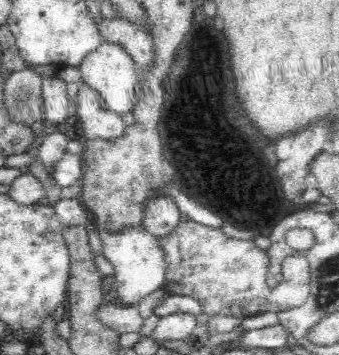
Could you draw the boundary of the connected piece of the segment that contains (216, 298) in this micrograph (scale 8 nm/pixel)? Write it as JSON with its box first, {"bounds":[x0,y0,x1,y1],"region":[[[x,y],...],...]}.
{"bounds":[156,222,311,321],"region":[[[179,222],[169,234],[158,236],[156,242],[164,253],[165,288],[171,295],[193,297],[200,306],[200,312],[206,313],[209,318],[216,314],[234,316],[240,321],[250,316],[257,316],[264,312],[283,312],[299,308],[306,300],[311,290],[311,279],[308,272],[308,262],[302,256],[287,256],[283,260],[283,278],[277,288],[269,288],[265,284],[265,272],[269,268],[269,255],[266,250],[257,248],[247,240],[227,238],[221,228],[207,228],[197,222]]]}

